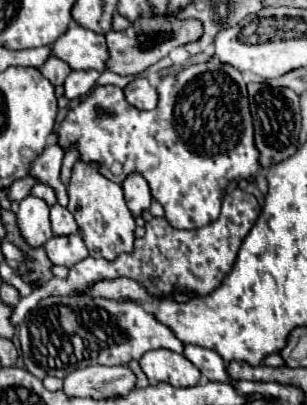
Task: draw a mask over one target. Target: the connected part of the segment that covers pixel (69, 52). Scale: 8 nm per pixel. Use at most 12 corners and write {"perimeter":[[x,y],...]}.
{"perimeter":[[77,23],[51,45],[71,69],[105,69],[105,35]]}

